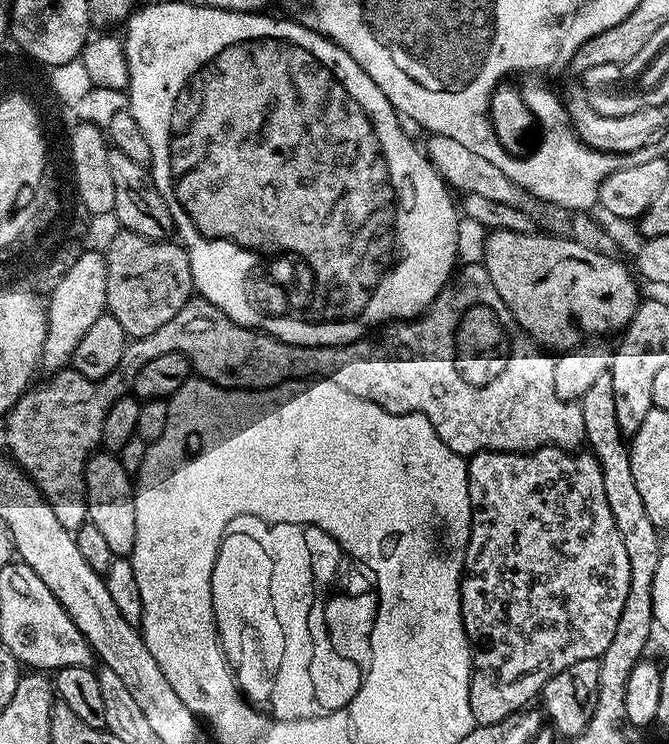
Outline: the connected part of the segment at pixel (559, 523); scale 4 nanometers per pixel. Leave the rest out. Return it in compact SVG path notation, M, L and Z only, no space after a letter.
M537 448L526 452L477 452L468 460L468 501L472 507L472 524L462 548L462 575L460 578L460 609L464 633L472 646L472 681L466 691L466 708L477 725L502 722L507 716L527 709L546 682L554 678L566 666L583 660L599 660L606 646L614 642L614 630L618 618L622 618L622 606L626 606L626 594L630 594L630 557L626 554L626 542L618 534L614 514L610 514L610 502L606 502L606 490L602 490L602 470L594 462L579 464L575 455L565 449Z

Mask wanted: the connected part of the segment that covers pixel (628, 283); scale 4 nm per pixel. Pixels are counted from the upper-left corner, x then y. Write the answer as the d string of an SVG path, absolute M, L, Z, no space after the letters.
M492 230L487 233L488 241L484 244L484 268L490 274L494 290L498 290L502 302L506 302L517 324L537 345L545 349L557 348L555 351L560 354L581 343L580 328L586 335L592 336L588 338L604 338L602 336L607 332L616 332L619 328L620 331L627 329L632 323L632 315L636 313L636 306L642 299L642 293L636 289L627 266L622 261L615 260L615 255L596 252L563 235L540 235Z

